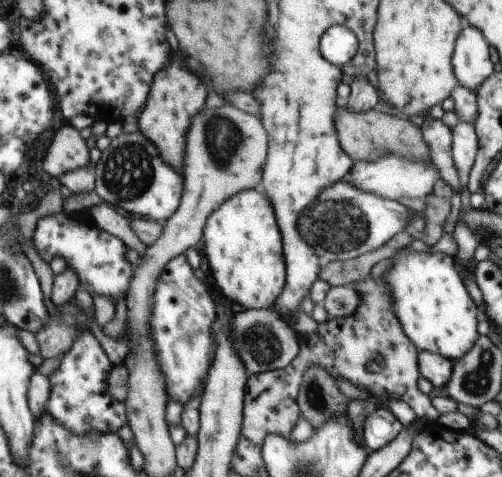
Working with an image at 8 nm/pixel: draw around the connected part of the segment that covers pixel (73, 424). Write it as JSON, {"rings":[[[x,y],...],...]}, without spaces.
{"rings":[[[89,325],[80,327],[75,346],[64,357],[60,369],[48,376],[51,394],[46,410],[52,419],[56,419],[56,423],[64,423],[64,427],[70,427],[76,435],[88,435],[92,431],[118,433],[124,425],[128,425],[126,405],[110,393],[110,373],[114,366]]]}

